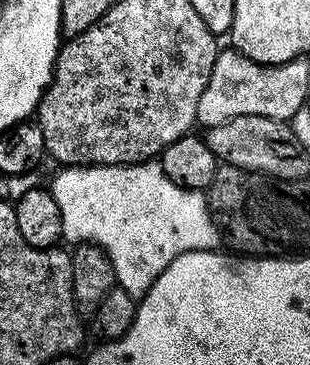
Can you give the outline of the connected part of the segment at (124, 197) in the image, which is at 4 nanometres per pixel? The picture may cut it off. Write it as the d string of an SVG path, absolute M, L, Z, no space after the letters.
M147 162L144 164L95 164L93 166L66 166L61 171L55 173L49 181L48 187L50 192L56 198L56 206L60 206L60 222L62 223L63 237L68 241L71 240L71 245L79 244L97 244L98 247L106 251L106 257L112 262L114 267L114 279L117 287L123 288L135 302L141 301L146 295L147 290L156 282L156 278L160 278L160 274L164 274L166 267L176 258L180 258L180 254L185 252L209 252L217 249L220 244L220 229L218 221L214 219L213 212L210 211L210 206L207 197L202 192L190 192L186 188L176 186L176 182L172 182L164 174L161 163Z

